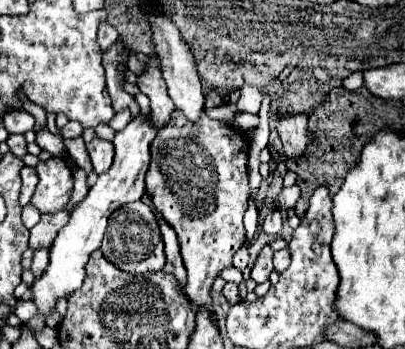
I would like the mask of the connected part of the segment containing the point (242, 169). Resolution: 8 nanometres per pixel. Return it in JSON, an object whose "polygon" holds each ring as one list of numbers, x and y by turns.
{"polygon":[[175,111,171,123,165,129,161,129,151,143,151,165,145,177,145,191,151,195,155,209,159,209,165,221,177,231,183,263,187,269,187,285,183,287,183,293,189,297,193,309,199,309,199,305,203,305,203,309,211,309,211,317,215,315,211,301,211,285,225,267,231,267,235,251,245,243,243,213,247,209,249,199,249,143,243,137,245,133,241,129,209,119,205,113,197,123,191,123,183,117,183,113]]}

